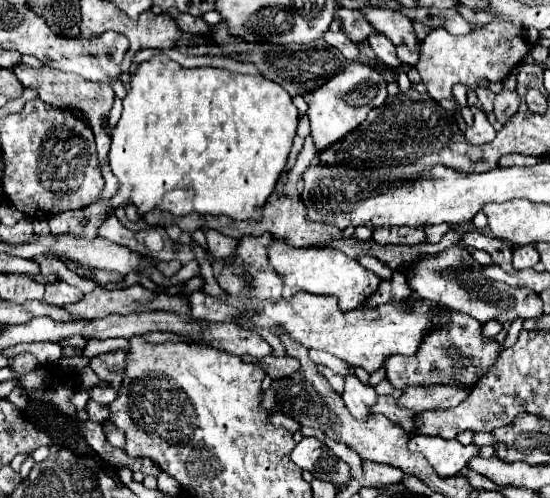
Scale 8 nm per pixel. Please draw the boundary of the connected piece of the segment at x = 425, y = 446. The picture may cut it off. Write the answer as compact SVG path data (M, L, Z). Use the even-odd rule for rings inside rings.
M414 435L408 441L408 449L412 453L420 453L428 459L428 463L434 467L438 477L452 477L460 469L466 467L468 459L478 455L476 445L460 445L458 441L446 441L440 437L426 437L426 435Z

